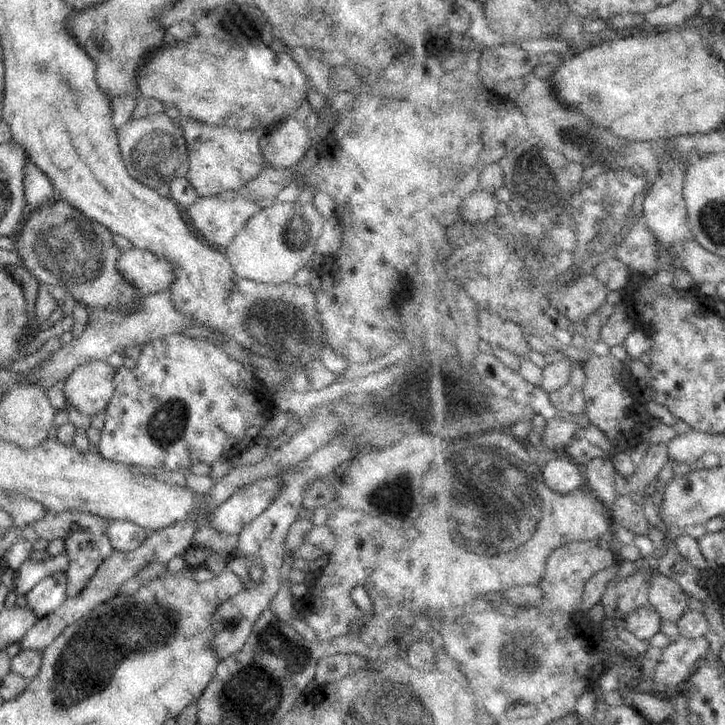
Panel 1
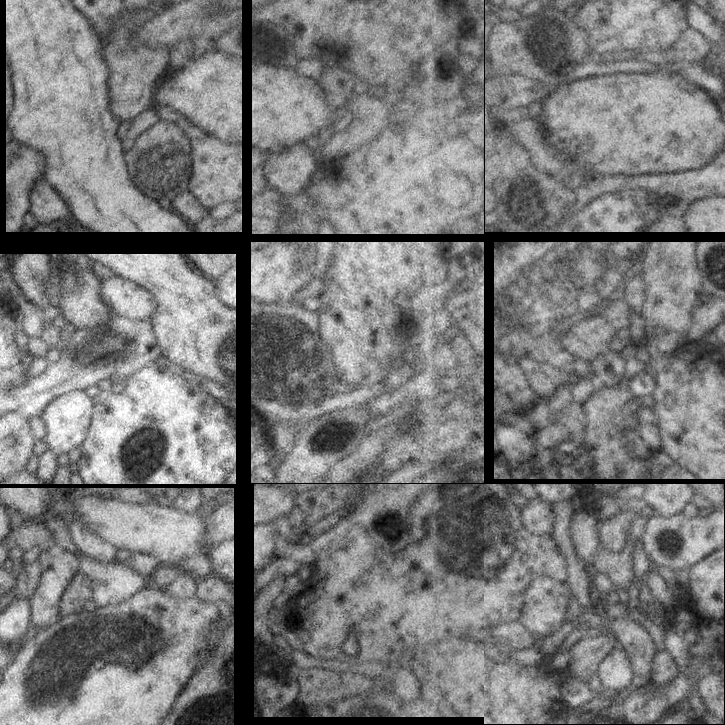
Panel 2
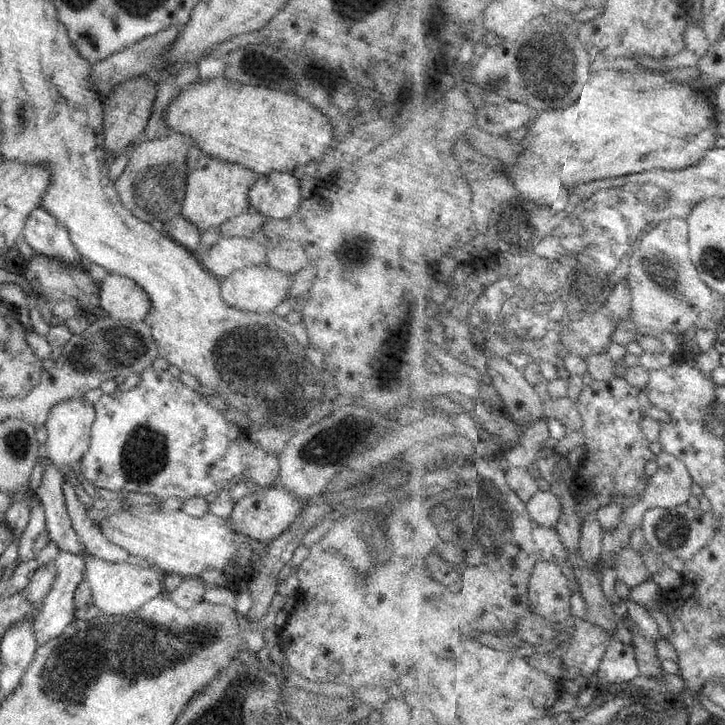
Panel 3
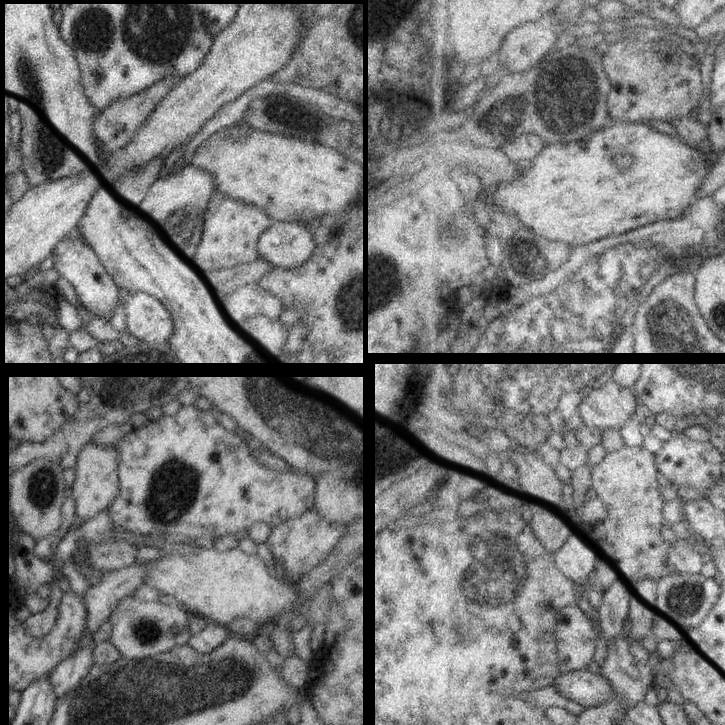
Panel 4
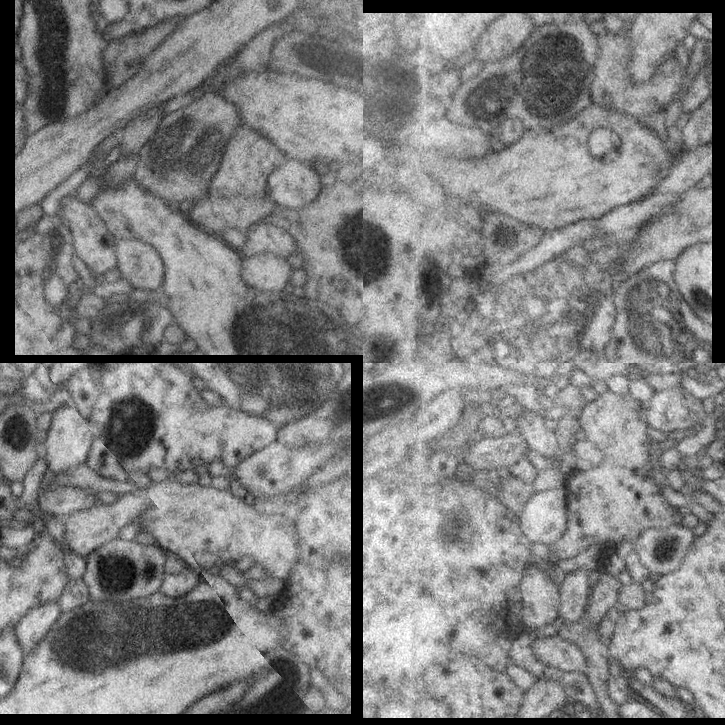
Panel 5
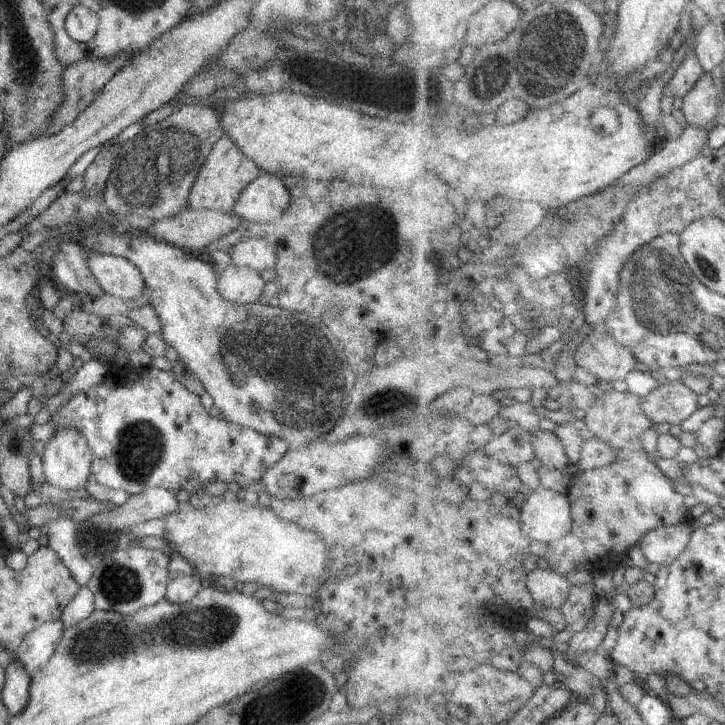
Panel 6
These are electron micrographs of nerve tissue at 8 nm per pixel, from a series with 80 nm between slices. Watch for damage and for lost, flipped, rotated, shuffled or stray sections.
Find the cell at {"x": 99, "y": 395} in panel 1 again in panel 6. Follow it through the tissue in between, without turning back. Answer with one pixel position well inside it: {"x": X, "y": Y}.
{"x": 67, "y": 461}

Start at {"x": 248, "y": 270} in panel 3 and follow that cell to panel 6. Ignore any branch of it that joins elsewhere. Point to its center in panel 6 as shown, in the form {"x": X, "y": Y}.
{"x": 241, "y": 285}

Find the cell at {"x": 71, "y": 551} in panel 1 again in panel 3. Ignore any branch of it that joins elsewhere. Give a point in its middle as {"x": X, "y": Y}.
{"x": 58, "y": 610}

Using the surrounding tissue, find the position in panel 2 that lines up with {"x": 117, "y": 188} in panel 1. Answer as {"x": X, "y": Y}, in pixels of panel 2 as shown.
{"x": 119, "y": 194}

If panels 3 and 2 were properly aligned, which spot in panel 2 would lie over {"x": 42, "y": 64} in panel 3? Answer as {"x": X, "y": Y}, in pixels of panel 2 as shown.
{"x": 51, "y": 42}

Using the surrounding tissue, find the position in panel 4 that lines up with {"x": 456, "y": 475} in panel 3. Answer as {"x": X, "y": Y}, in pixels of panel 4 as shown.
{"x": 492, "y": 498}

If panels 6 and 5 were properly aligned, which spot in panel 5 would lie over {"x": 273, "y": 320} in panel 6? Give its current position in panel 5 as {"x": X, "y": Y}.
{"x": 292, "y": 310}

